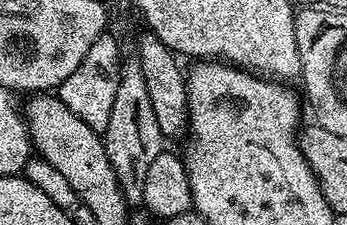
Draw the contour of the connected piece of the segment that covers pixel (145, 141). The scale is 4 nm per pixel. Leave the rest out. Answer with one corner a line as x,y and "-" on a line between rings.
136,55
125,56
121,60
118,95
114,95
114,107
110,107
110,123
106,123
102,136
106,155
110,155
110,167
114,167
114,175
118,175
124,198
128,200
129,206
143,206
142,183
146,183
146,170
165,148
166,138
160,133
146,89
145,76
142,75
142,67

